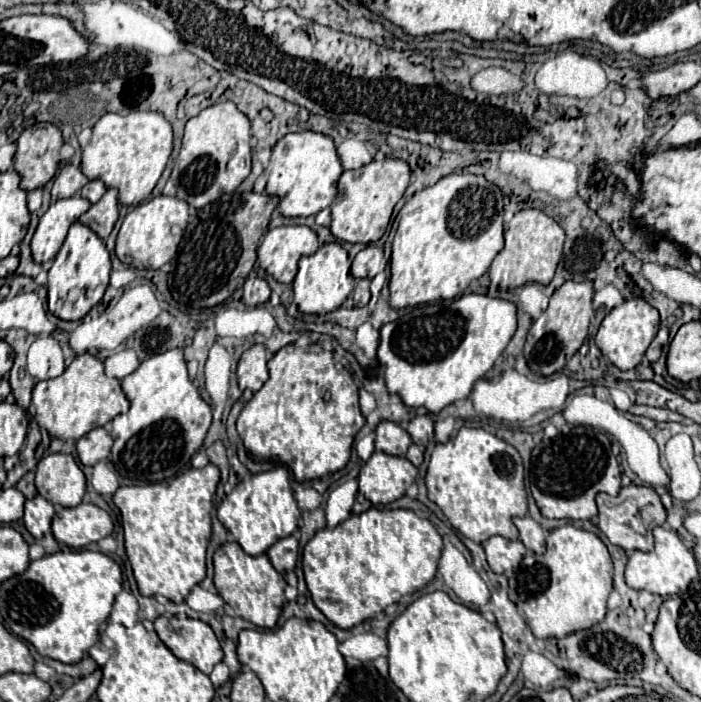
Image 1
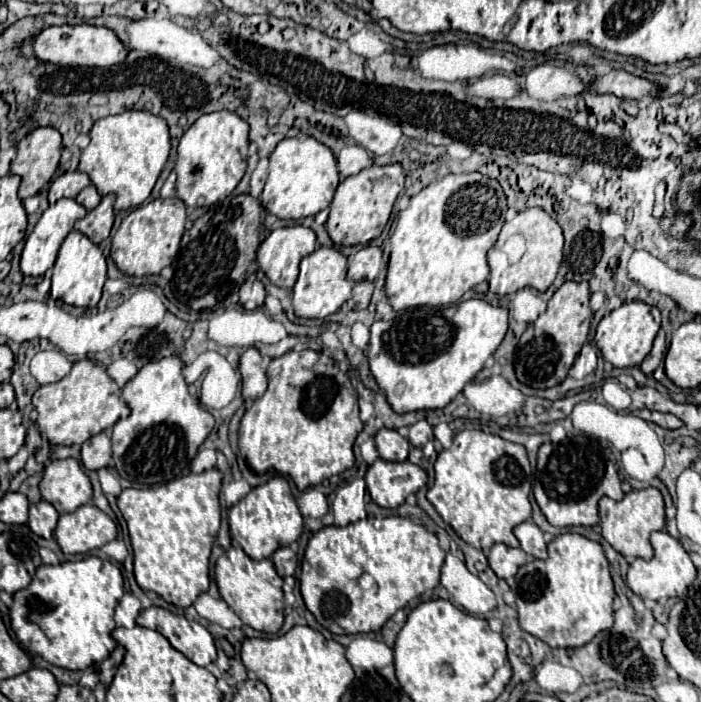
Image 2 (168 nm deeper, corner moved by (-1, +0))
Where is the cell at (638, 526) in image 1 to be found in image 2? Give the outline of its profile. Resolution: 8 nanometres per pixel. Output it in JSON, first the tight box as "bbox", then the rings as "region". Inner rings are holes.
{"bbox":[599,488,665,558],"region":[[[645,488],[645,490],[631,490],[625,494],[623,500],[611,500],[603,496],[599,500],[599,516],[601,516],[601,528],[603,538],[625,558],[653,558],[653,546],[649,542],[649,534],[653,530],[663,530],[665,526],[665,506],[663,496],[657,488]]]}

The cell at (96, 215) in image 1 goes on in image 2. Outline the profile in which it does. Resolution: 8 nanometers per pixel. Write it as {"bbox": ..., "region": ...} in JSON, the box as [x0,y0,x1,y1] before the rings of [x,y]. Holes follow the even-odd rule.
{"bbox":[75,194,115,244],"region":[[[107,194],[95,210],[89,210],[85,218],[75,222],[75,230],[83,232],[95,244],[103,242],[113,228],[113,220],[115,220],[113,202],[115,202],[115,194]]]}

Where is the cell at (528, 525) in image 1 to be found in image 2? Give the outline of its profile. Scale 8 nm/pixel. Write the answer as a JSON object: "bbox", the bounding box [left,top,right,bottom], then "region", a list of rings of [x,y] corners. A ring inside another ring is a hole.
{"bbox":[515,520,547,558],"region":[[[527,520],[527,522],[521,522],[515,526],[515,536],[517,540],[521,542],[521,548],[531,554],[533,558],[547,558],[547,546],[545,546],[545,538],[543,538],[543,532],[541,528]]]}

